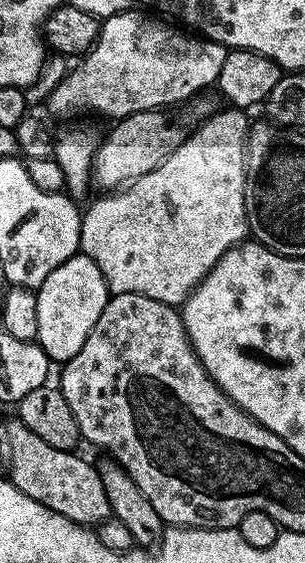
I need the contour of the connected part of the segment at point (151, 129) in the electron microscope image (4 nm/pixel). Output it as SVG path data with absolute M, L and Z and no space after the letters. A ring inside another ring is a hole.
M164 108L139 111L120 118L117 125L97 147L97 154L93 160L93 185L101 191L117 191L129 184L130 181L147 175L147 171L155 171L167 155L174 153L187 136L184 129L177 121L172 121Z

